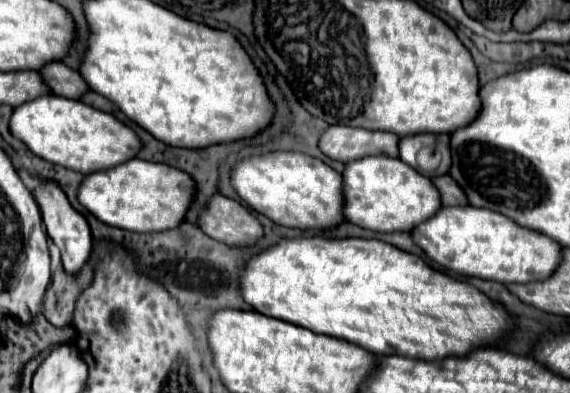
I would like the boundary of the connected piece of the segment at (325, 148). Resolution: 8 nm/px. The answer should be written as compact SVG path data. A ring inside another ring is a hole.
M328 126L318 148L332 160L350 162L362 156L398 156L398 136L392 132L372 132L366 128L352 126Z

